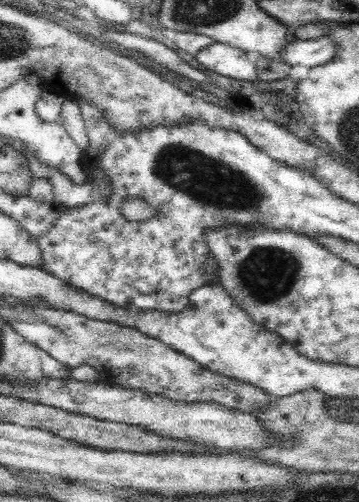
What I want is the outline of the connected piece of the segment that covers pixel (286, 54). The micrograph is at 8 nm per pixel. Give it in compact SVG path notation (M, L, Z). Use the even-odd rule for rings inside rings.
M323 36L309 40L292 40L281 49L278 59L291 67L307 65L313 68L329 61L335 49L337 49L337 44L333 44L331 38L326 39Z

